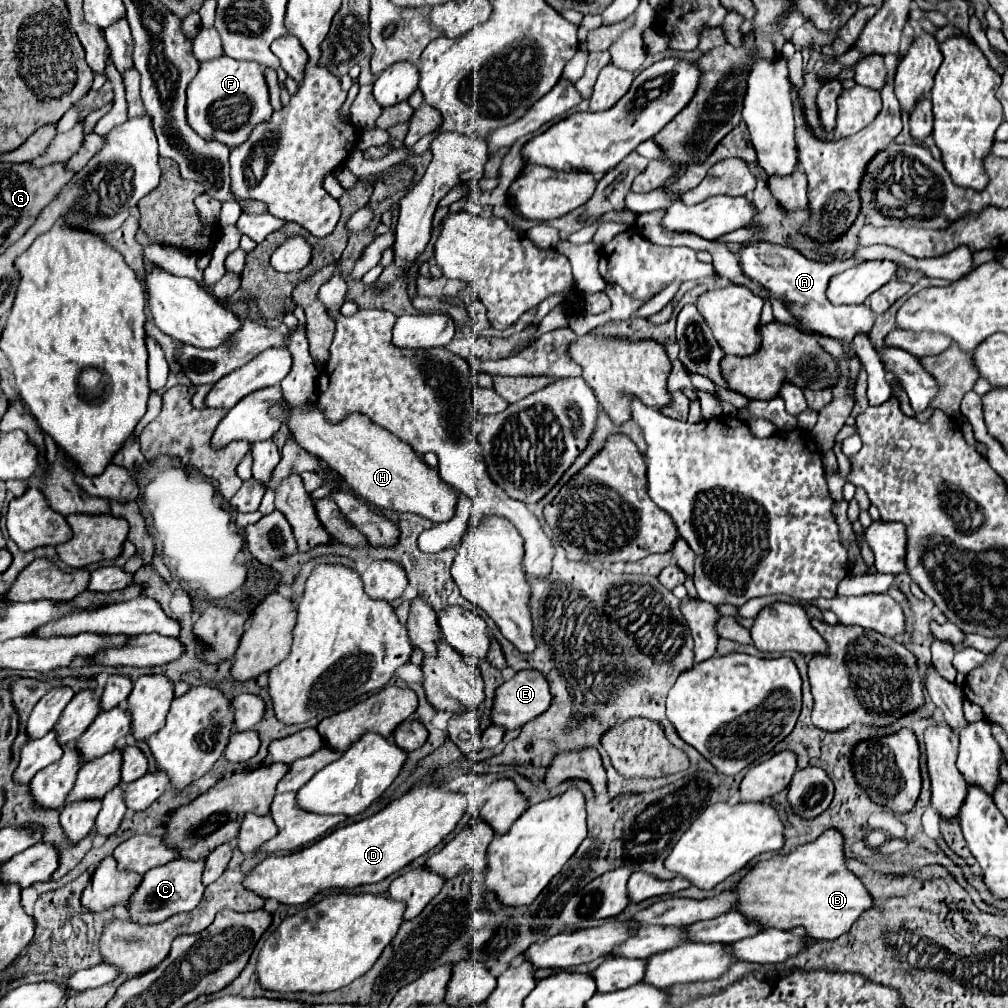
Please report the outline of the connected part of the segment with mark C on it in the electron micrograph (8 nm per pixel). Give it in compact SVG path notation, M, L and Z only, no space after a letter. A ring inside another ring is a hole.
M176 858L164 866L152 868L144 874L140 886L128 900L128 918L136 924L158 924L168 920L170 916L178 912L188 912L196 908L202 900L204 884L202 884L202 872L204 872L204 862L190 862L184 858Z

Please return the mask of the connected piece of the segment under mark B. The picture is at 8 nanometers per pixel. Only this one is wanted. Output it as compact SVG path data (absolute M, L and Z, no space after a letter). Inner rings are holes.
M828 828L814 842L800 844L788 854L756 862L736 888L740 892L738 910L760 920L764 928L790 930L804 926L808 936L816 940L834 940L842 936L876 904L866 884L848 870L844 836L836 828Z

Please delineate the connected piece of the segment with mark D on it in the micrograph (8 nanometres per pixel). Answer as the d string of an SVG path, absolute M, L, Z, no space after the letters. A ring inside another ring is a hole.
M432 770L424 774L412 790L392 800L374 816L336 828L318 842L292 854L266 856L254 872L244 878L244 886L264 898L276 898L284 904L304 904L328 888L354 888L380 882L438 846L456 828L466 808L466 794L448 790L444 774Z

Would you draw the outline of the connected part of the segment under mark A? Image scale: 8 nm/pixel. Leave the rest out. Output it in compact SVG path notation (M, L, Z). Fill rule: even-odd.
M754 242L754 244L740 244L738 250L734 252L740 268L746 276L756 278L764 288L770 290L770 294L774 298L780 298L786 302L786 306L792 310L792 314L800 320L802 330L806 332L816 332L816 334L826 334L832 338L840 338L840 340L848 340L852 342L856 332L864 332L868 334L872 324L874 324L874 314L872 310L862 304L862 306L834 306L828 298L826 298L826 286L828 280L838 274L844 272L850 266L856 266L858 260L856 258L848 258L848 260L810 260L804 254L800 254L798 250L790 248L790 246L780 246L780 244L768 244L768 242Z

